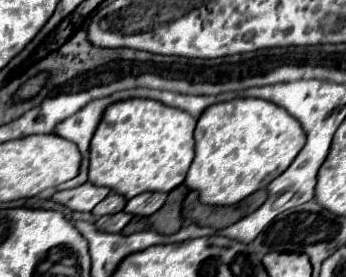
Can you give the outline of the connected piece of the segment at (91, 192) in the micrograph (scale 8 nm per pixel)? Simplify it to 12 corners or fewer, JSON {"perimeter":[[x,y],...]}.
{"perimeter":[[85,182],[53,194],[71,210],[91,212],[111,190]]}

